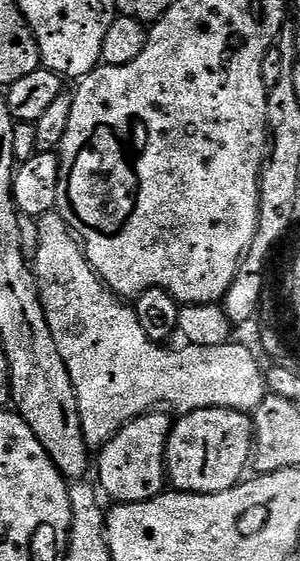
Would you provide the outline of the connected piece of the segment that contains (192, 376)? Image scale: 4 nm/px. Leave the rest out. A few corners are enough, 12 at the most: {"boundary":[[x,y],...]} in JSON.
{"boundary":[[58,211],[20,214],[87,445],[163,406],[250,414],[261,361],[225,307],[180,307],[169,352]]}

